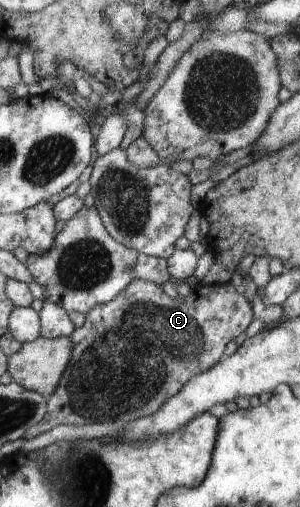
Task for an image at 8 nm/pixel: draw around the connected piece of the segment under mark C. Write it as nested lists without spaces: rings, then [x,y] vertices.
[[[145,279],[131,281],[111,301],[97,305],[85,317],[83,325],[70,335],[73,353],[57,389],[47,397],[47,413],[25,432],[23,439],[33,439],[57,425],[125,425],[157,413],[191,377],[217,365],[227,343],[241,335],[254,320],[251,303],[229,281],[225,285],[193,283],[189,295],[171,298],[161,286]]]

